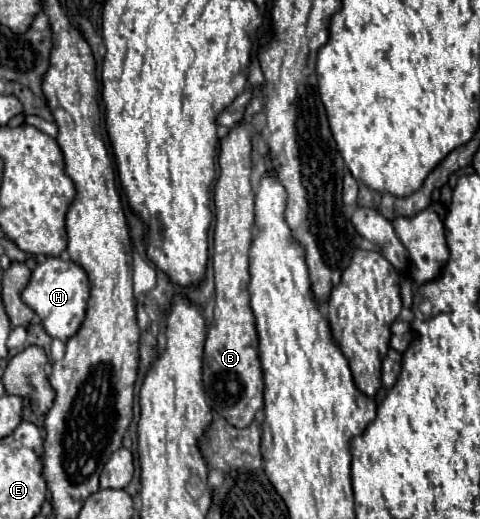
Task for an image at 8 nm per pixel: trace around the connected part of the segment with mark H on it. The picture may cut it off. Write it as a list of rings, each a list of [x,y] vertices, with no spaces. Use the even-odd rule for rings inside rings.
[[[49,257],[45,263],[37,265],[29,285],[21,293],[21,299],[25,299],[25,305],[31,307],[41,317],[41,325],[49,337],[67,343],[67,339],[71,339],[79,331],[85,319],[87,301],[89,301],[87,273],[73,261]]]

